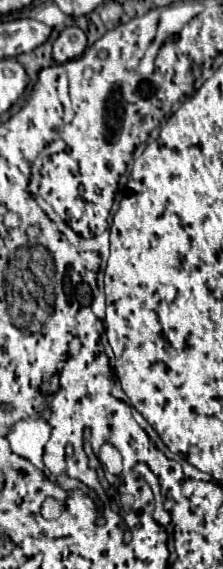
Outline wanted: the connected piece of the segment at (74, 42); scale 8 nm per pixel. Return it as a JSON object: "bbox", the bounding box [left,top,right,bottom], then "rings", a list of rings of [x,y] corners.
{"bbox":[52,26,86,62],"rings":[[[68,26],[64,28],[58,38],[54,40],[54,50],[52,56],[56,62],[66,62],[72,58],[78,58],[86,48],[86,34],[82,28]]]}

